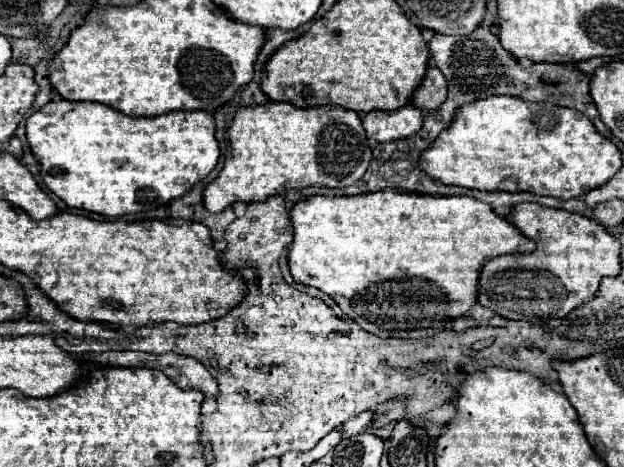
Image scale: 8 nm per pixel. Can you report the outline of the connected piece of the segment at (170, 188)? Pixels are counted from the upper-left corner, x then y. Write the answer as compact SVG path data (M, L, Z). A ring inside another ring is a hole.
M51 101L27 119L27 141L41 165L41 177L49 191L69 207L87 209L105 217L121 217L157 209L189 193L219 161L215 119L207 111L175 111L157 117L127 117L107 105L91 101Z

